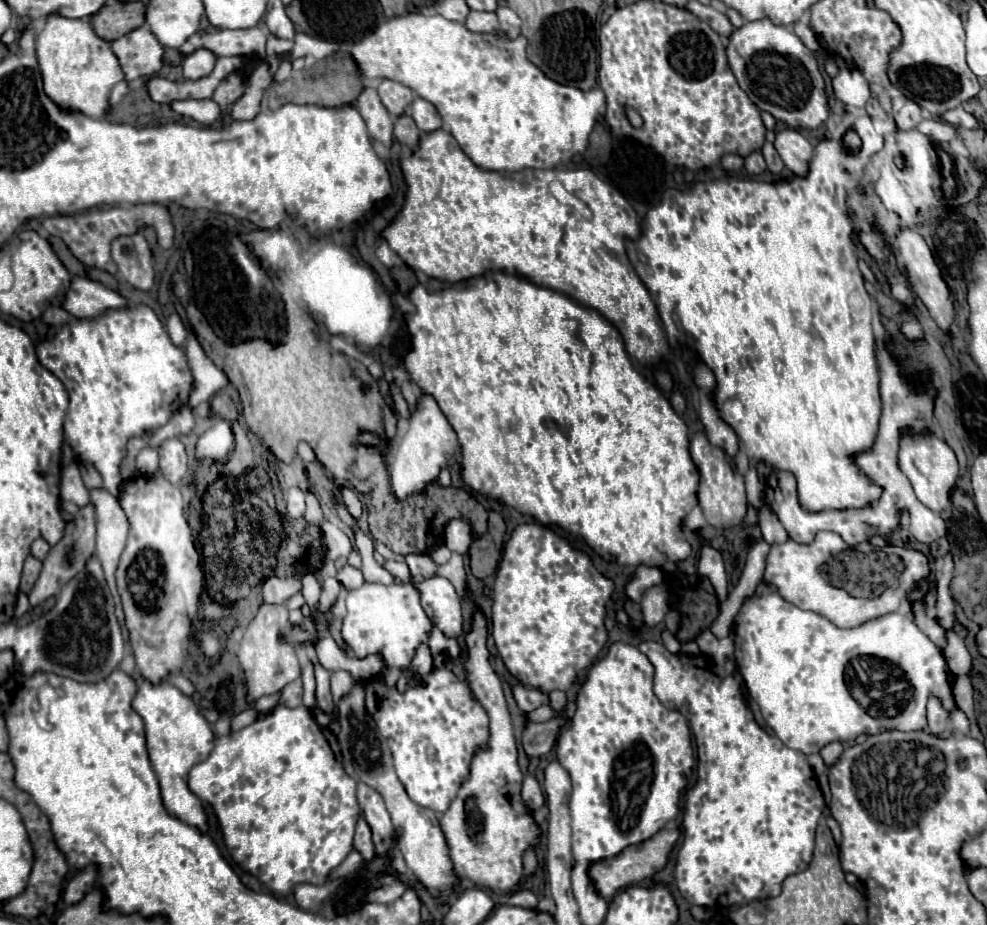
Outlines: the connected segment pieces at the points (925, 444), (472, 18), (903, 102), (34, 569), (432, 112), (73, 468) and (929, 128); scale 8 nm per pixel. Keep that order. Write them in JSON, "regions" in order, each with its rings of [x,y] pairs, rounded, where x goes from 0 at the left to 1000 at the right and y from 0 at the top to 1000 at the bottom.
{"regions":[[[[947,469],[939,471],[915,471],[913,474],[913,484],[911,484],[911,504],[915,512],[923,519],[929,538],[943,549],[945,554],[955,554],[961,547],[964,538],[964,528],[968,525],[972,504],[966,486],[957,480],[955,474]]],[[[475,13],[471,28],[479,35],[502,35],[506,32],[506,22],[502,17],[502,13]]],[[[919,104],[905,108],[905,128],[913,141],[925,141],[933,132],[933,117]]],[[[31,599],[27,601],[27,605],[25,605],[25,612],[23,612],[23,623],[21,623],[21,640],[29,640],[31,636],[33,636],[33,631],[35,631],[35,627],[37,627],[37,623],[40,623],[40,618],[42,618],[42,614],[44,614],[44,608],[42,605],[37,605],[37,603],[33,603]]],[[[420,106],[418,112],[412,117],[412,123],[420,130],[420,134],[427,143],[439,143],[439,141],[447,138],[445,121],[441,119],[439,112],[435,112],[429,106]]],[[[70,502],[62,512],[62,541],[72,543],[76,547],[90,545],[90,530],[84,523],[82,510],[78,502]]],[[[943,128],[943,130],[935,130],[929,138],[931,138],[931,143],[939,145],[939,147],[941,147],[941,149],[945,149],[947,154],[968,149],[966,138],[964,138],[961,134],[957,134],[957,132],[953,132],[953,130],[945,130],[945,128]]]]}

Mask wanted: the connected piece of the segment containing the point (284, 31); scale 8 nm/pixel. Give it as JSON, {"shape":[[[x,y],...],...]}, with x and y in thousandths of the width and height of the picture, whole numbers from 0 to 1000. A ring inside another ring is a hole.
{"shape":[[[279,4],[271,17],[268,17],[268,28],[279,37],[279,39],[285,39],[285,41],[297,41],[299,37],[299,28],[297,24],[293,22],[293,17],[289,15],[289,9],[287,4]]]}

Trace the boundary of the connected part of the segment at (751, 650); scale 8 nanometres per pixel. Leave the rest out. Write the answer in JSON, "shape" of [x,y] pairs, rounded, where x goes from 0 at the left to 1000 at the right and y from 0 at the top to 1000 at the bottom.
{"shape":[[[787,640],[759,644],[745,666],[741,683],[748,726],[751,726],[761,755],[769,761],[775,781],[787,798],[795,806],[816,815],[830,813],[836,804],[846,800],[862,802],[876,791],[891,794],[903,789],[937,789],[939,778],[941,791],[947,796],[959,798],[966,794],[982,794],[982,778],[974,768],[970,768],[961,735],[964,724],[953,705],[957,698],[957,681],[947,668],[939,666],[935,651],[925,653],[925,666],[927,672],[911,662],[901,662],[868,679],[852,681],[838,668],[795,651]]]}

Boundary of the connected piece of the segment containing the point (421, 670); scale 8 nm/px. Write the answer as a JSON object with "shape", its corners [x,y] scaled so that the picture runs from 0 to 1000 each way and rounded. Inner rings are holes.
{"shape":[[[425,696],[425,701],[420,703],[420,709],[418,709],[414,722],[412,722],[412,726],[402,737],[404,748],[410,746],[410,742],[414,739],[414,735],[420,735],[425,731],[433,731],[437,726],[437,722],[439,722],[439,709],[437,709],[435,698],[433,696]]]}

